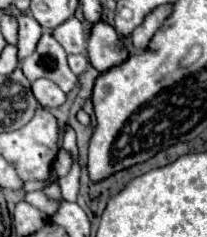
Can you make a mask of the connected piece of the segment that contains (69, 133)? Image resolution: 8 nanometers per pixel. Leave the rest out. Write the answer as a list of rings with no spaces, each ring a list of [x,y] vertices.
[[[66,127],[64,135],[62,135],[62,149],[70,151],[74,157],[78,157],[78,151],[76,151],[76,135],[74,135],[72,127]]]

